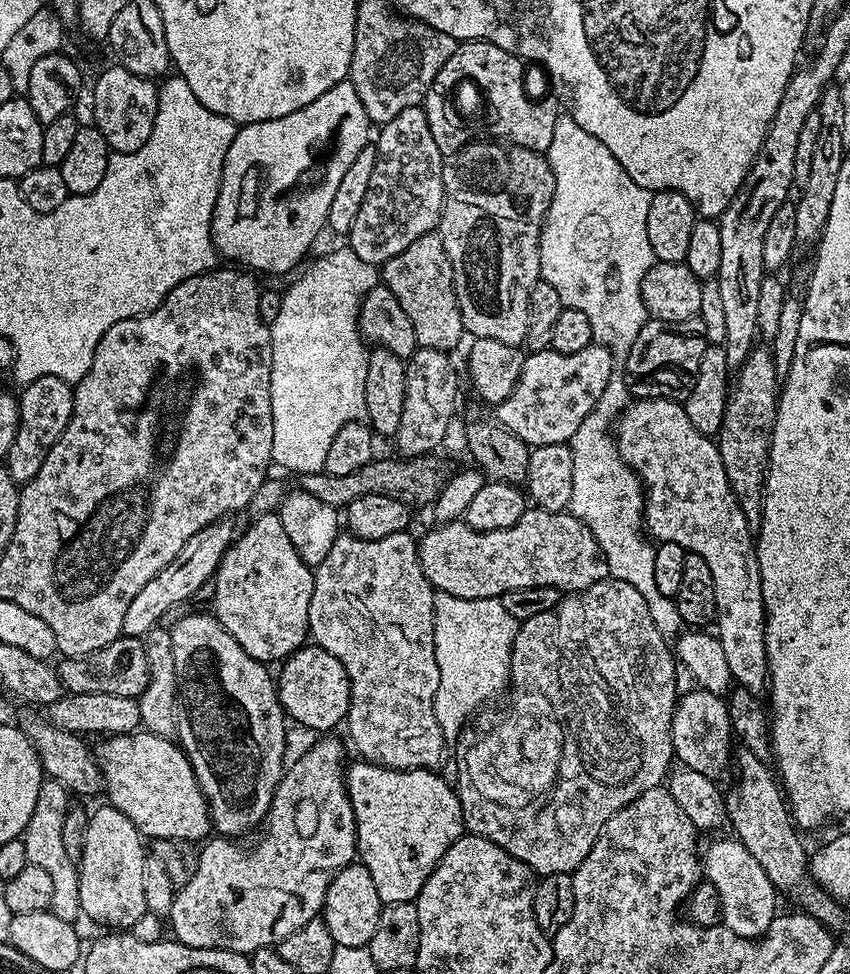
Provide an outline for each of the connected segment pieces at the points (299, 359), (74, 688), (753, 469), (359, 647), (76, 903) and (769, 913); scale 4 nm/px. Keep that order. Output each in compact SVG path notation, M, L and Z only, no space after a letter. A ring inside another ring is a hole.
M341 246L318 257L283 293L278 318L270 326L270 406L274 418L272 462L277 469L300 472L301 477L324 471L326 454L330 450L330 442L334 442L334 434L338 434L346 422L367 421L366 366L369 349L360 335L360 307L366 294L370 294L377 284L377 265L362 262L362 258L358 258L351 248Z
M120 635L102 650L88 655L65 657L57 665L63 689L74 693L122 694L122 698L139 698L150 682L150 662L146 660L144 641L138 636Z
M763 346L753 348L731 381L726 414L718 433L722 466L749 526L759 525L764 509L764 478L768 471L768 451L772 445L781 387L782 378L776 372L771 351Z
M405 530L405 531L403 531L403 532L399 532L399 533L398 533L398 534L390 534L390 535L389 535L389 536L387 536L387 537L386 537L386 538L378 538L378 539L377 539L377 540L363 540L363 539L362 539L362 538L358 538L358 537L357 537L357 536L354 536L354 535L351 535L351 534L342 534L342 535L341 535L341 536L340 536L340 537L338 537L338 539L337 539L337 540L336 540L336 541L335 541L335 542L334 542L334 546L330 546L330 554L326 554L326 558L322 558L322 562L321 562L321 563L320 563L320 565L319 565L319 566L318 566L318 567L316 567L316 568L315 568L315 570L314 570L314 594L313 594L313 595L312 595L312 597L311 597L311 598L310 598L310 618L309 618L309 619L308 619L308 630L309 630L309 633L310 633L310 636L311 636L311 639L312 639L312 640L313 640L313 641L315 641L315 643L316 643L316 644L317 644L317 645L319 645L319 647L322 647L322 648L324 648L324 649L326 649L326 650L327 650L327 651L328 651L328 652L329 652L329 653L330 653L330 654L334 654L334 658L338 658L338 662L342 662L342 666L343 666L343 667L344 667L344 669L345 669L345 670L346 670L346 674L347 674L347 675L348 675L348 685L349 685L349 686L350 686L350 698L349 698L349 699L348 699L348 715L347 715L347 717L346 717L346 725L347 725L347 724L348 724L348 736L349 736L349 737L348 737L348 736L347 736L347 739L348 739L348 740L349 740L349 741L350 741L350 744L351 744L351 740L350 740L350 739L352 739L352 744L353 744L353 746L354 746L354 747L356 747L356 748L357 748L357 750L358 750L358 751L360 751L360 752L361 752L361 754L362 754L362 755L364 755L364 756L361 756L361 757L363 757L363 759L364 759L364 760L365 760L365 761L367 761L367 763L370 763L370 764L380 764L380 765L381 765L381 766L382 766L382 767L383 767L383 768L396 768L396 769L398 769L398 770L410 770L410 769L411 769L411 768L427 768L427 769L429 769L429 770L436 770L436 769L439 769L439 768L440 768L440 767L441 767L441 766L440 766L440 765L439 765L439 764L440 764L440 759L442 759L442 758L443 758L443 756L444 756L444 743L446 743L446 737L445 737L445 734L444 734L444 730L443 730L443 729L442 729L442 728L440 728L440 727L439 727L439 726L438 726L438 718L437 718L437 717L436 717L436 715L435 715L435 714L434 714L434 698L435 698L435 697L436 697L436 695L437 695L437 694L438 694L438 658L437 658L437 657L436 657L436 655L435 655L435 654L434 654L434 618L435 618L435 617L436 617L436 592L435 592L435 591L434 591L434 589L433 589L433 586L432 586L432 583L431 583L431 582L430 582L430 581L429 581L429 580L428 580L428 579L427 579L427 578L426 578L426 574L425 574L425 573L424 573L424 571L423 571L423 570L422 570L422 566L421 566L421 565L420 565L420 554L419 554L419 551L418 551L418 540L417 540L417 537L416 537L416 536L415 536L415 535L414 535L414 536L413 536L413 537L412 537L412 536L411 536L411 534L410 534L410 533L411 533L411 531L408 531L408 530Z
M45 778L38 790L38 802L34 802L34 814L30 814L30 822L23 834L26 846L26 858L29 864L42 866L50 879L54 881L54 898L52 911L55 916L62 918L62 922L76 924L82 916L82 898L80 897L80 870L66 856L65 847L62 846L63 820L70 807L70 793L63 788L57 780Z
M712 840L708 849L702 852L702 872L707 883L712 885L713 893L720 897L720 919L723 927L734 930L747 940L759 940L770 930L774 918L778 914L776 887L766 878L766 870L758 866L754 854L746 850L740 840Z

